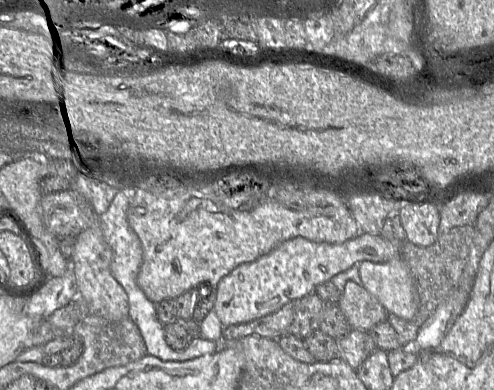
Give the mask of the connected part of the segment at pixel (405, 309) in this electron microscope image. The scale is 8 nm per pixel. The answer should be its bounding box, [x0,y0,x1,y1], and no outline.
[358,257,418,320]

